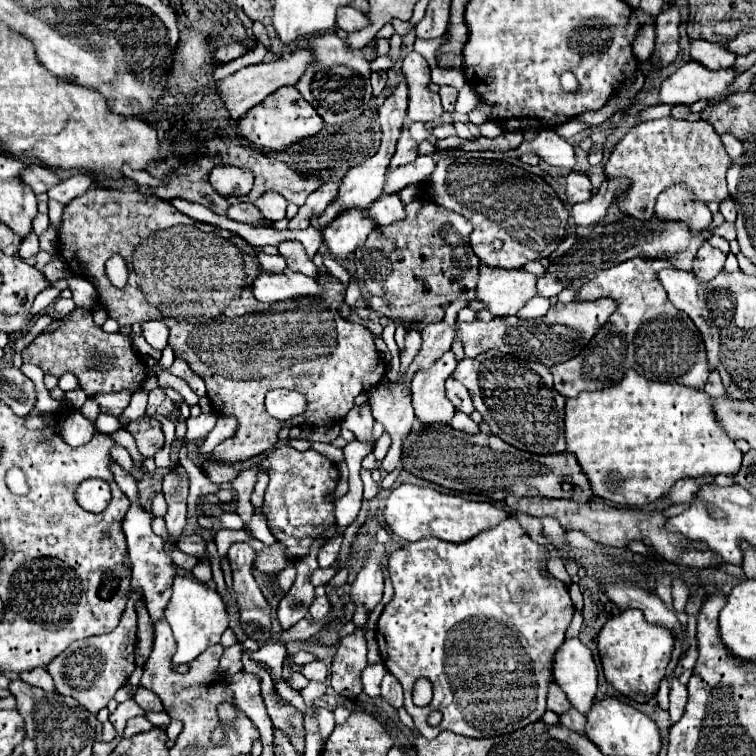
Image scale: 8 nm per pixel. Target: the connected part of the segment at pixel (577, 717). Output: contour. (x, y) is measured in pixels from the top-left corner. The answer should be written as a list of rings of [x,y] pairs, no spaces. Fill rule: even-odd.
[[[569,708],[567,712],[563,712],[563,714],[559,716],[559,722],[561,722],[565,728],[569,728],[569,730],[575,730],[575,732],[583,734],[583,728],[585,728],[587,718],[585,718],[581,712],[577,712],[575,708]]]

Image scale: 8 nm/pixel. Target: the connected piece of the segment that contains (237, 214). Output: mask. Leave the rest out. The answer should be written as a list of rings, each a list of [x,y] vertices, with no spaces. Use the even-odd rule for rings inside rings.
[[[251,202],[231,204],[227,210],[227,218],[237,220],[237,222],[245,222],[245,224],[253,224],[253,226],[265,226],[263,216],[259,214],[259,210]]]

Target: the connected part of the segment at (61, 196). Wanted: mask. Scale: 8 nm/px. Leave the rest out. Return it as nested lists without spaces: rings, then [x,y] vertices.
[[[79,174],[79,176],[71,176],[71,178],[65,180],[63,184],[53,186],[47,194],[49,194],[51,200],[57,200],[57,202],[61,202],[61,204],[65,206],[65,204],[69,204],[73,198],[81,196],[83,192],[87,192],[87,188],[91,186],[91,182],[93,182],[91,176],[81,176],[81,174]]]

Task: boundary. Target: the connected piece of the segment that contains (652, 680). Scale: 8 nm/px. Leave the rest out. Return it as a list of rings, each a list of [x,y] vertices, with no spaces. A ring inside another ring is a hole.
[[[623,610],[611,616],[597,634],[597,648],[607,682],[631,700],[653,700],[659,690],[659,682],[665,676],[673,642],[673,632],[667,632],[667,628],[647,622],[643,612],[639,610]]]

